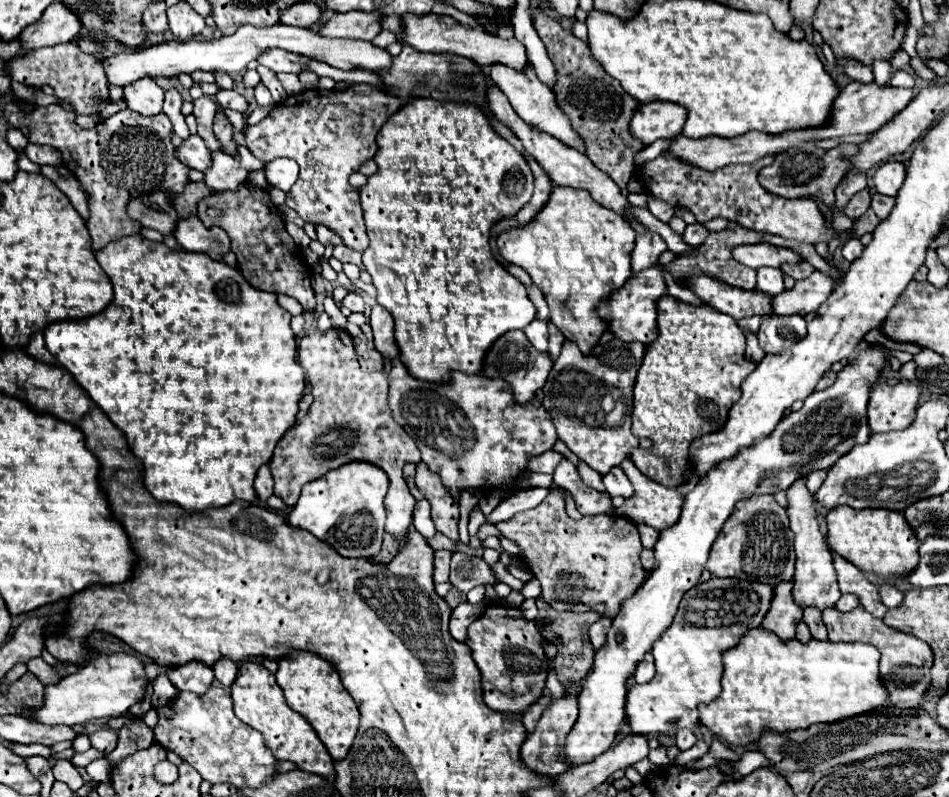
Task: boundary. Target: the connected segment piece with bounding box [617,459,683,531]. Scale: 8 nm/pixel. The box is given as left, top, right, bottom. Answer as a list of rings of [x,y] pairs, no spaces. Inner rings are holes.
[[[631,459],[623,461],[621,469],[633,483],[635,497],[627,499],[617,509],[617,515],[627,517],[633,523],[645,523],[657,531],[673,527],[679,521],[683,503],[679,489],[667,489],[663,485],[655,485],[655,481],[647,481],[647,477],[643,477],[639,469],[635,469]]]

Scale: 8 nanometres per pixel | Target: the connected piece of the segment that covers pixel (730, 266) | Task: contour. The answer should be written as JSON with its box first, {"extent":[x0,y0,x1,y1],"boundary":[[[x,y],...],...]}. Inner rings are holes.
{"extent":[665,221,762,289],"boundary":[[[729,221],[729,227],[725,231],[719,231],[719,233],[709,233],[705,243],[695,249],[695,251],[689,251],[689,253],[681,253],[675,257],[675,261],[667,263],[665,269],[671,273],[671,277],[675,279],[675,283],[679,283],[681,287],[687,285],[687,281],[693,277],[693,275],[707,275],[711,279],[717,279],[721,283],[727,283],[727,285],[733,285],[733,287],[741,287],[741,289],[755,289],[757,285],[757,271],[755,269],[749,269],[741,263],[737,263],[731,255],[731,249],[735,245],[751,245],[762,243],[762,233],[753,231],[753,229],[745,229],[743,225],[739,225],[737,221]]]}

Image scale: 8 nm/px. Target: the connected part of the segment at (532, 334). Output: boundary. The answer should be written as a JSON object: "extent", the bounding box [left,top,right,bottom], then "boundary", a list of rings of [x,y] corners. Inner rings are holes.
{"extent":[523,321,547,351],"boundary":[[[533,321],[533,323],[529,323],[525,329],[523,329],[523,333],[527,335],[527,339],[535,345],[535,349],[539,349],[539,351],[547,351],[547,321]]]}

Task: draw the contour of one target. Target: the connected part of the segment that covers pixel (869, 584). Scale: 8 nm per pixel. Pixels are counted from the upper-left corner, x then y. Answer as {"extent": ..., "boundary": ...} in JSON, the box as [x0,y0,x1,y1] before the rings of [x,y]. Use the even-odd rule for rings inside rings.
{"extent":[833,553,887,617],"boundary":[[[833,553],[833,565],[837,569],[837,581],[841,587],[841,593],[853,593],[859,597],[861,605],[875,617],[883,617],[887,613],[887,607],[881,603],[879,599],[879,591],[877,585],[863,573],[859,571],[855,565],[851,565],[847,559],[843,559],[841,555]]]}

